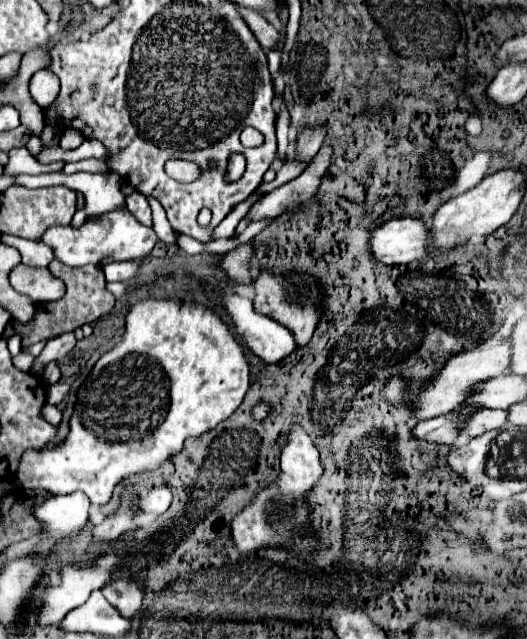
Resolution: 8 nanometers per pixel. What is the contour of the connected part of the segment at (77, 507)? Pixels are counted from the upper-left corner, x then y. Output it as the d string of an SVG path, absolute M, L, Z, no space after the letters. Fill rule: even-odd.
M73 492L69 496L53 496L45 500L43 504L35 506L35 514L45 523L44 531L55 527L62 531L60 539L63 539L85 525L89 508L90 501L85 494Z

